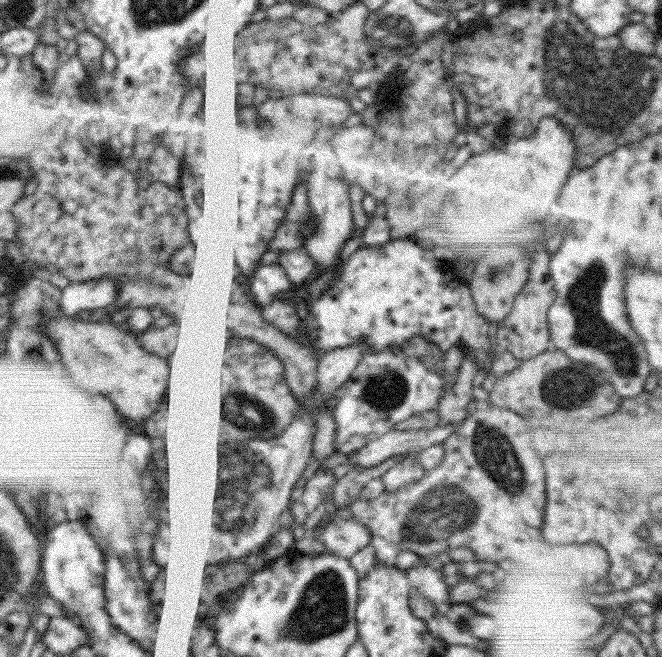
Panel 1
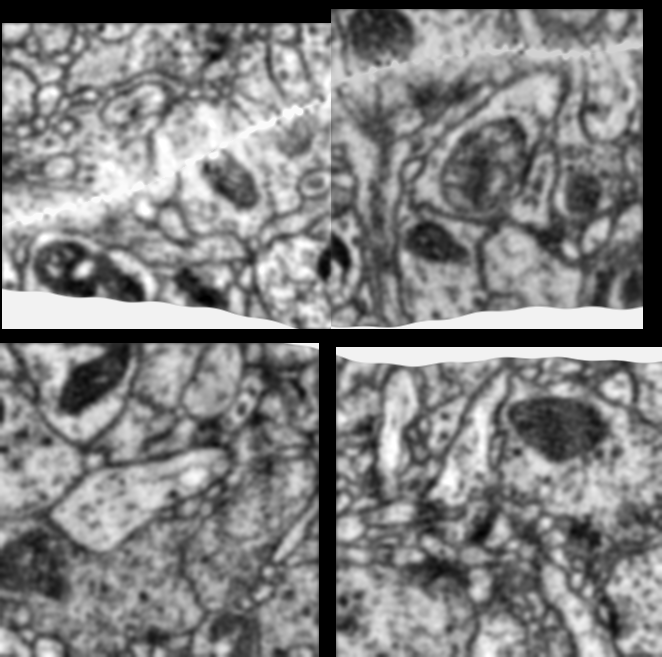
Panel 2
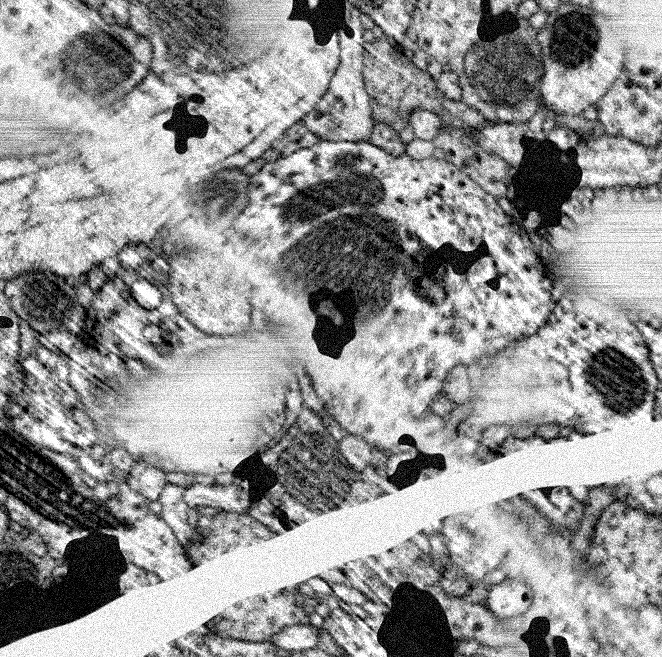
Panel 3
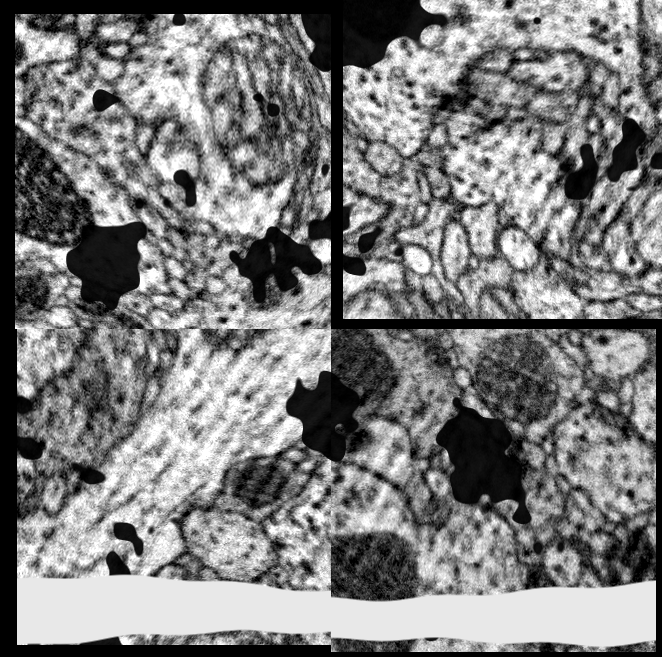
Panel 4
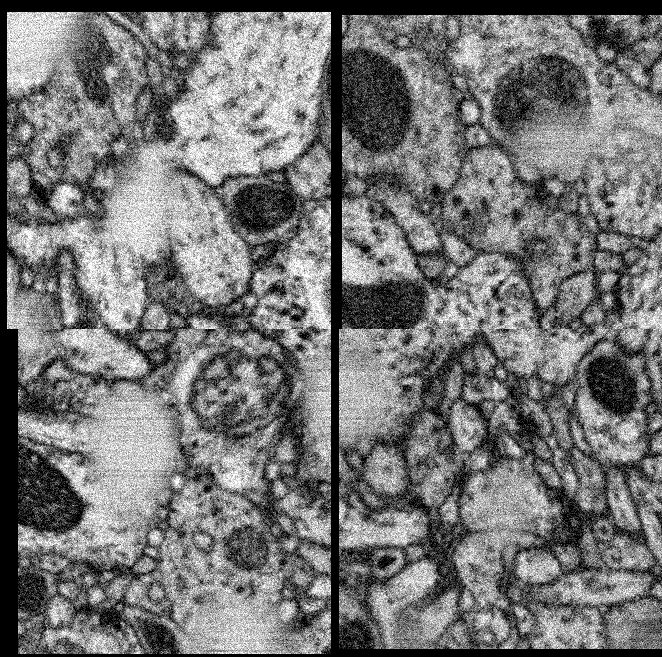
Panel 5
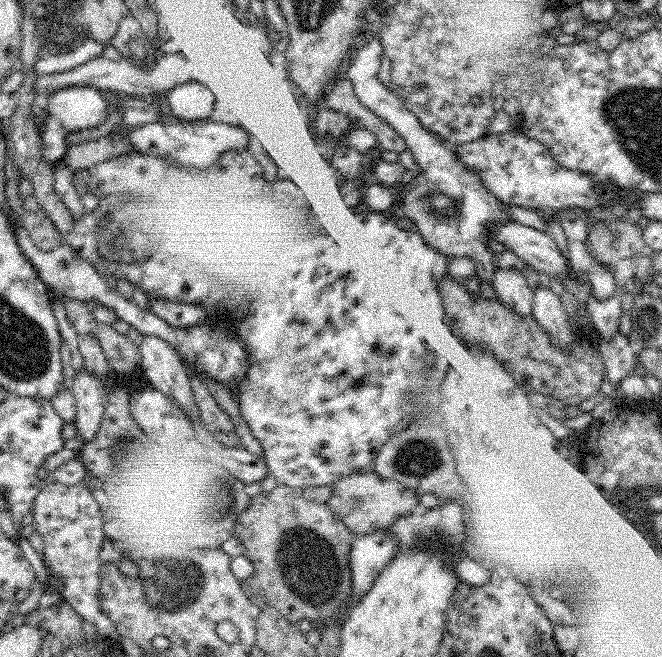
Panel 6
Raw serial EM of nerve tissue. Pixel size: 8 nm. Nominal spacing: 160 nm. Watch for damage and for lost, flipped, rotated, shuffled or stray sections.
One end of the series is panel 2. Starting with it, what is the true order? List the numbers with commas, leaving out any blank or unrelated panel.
2, 1, 6, 5, 4, 3

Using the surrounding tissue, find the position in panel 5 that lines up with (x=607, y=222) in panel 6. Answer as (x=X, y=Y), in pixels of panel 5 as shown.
(x=66, y=408)

